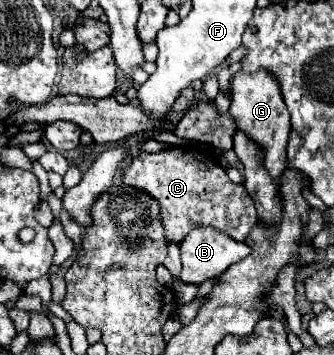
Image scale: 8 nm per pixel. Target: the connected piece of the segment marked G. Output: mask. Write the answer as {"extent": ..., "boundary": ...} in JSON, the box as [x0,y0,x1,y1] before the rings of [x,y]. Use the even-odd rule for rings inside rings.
{"extent":[230,69,290,179],"boundary":[[[260,69],[260,73],[236,71],[234,79],[230,81],[230,93],[232,93],[230,113],[234,115],[238,129],[252,137],[264,149],[266,153],[264,167],[274,179],[278,179],[286,169],[286,145],[290,135],[290,115],[282,101],[278,81],[274,81],[274,77],[266,73],[266,69]]]}

